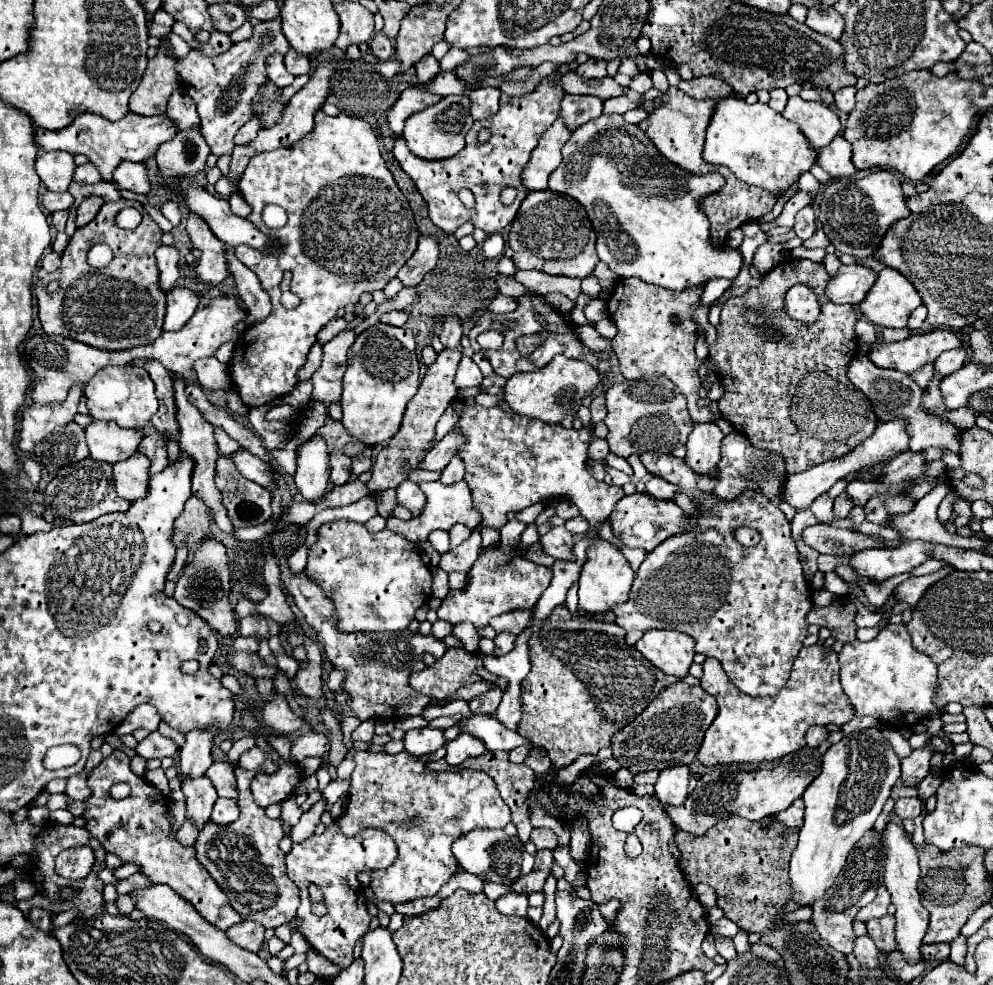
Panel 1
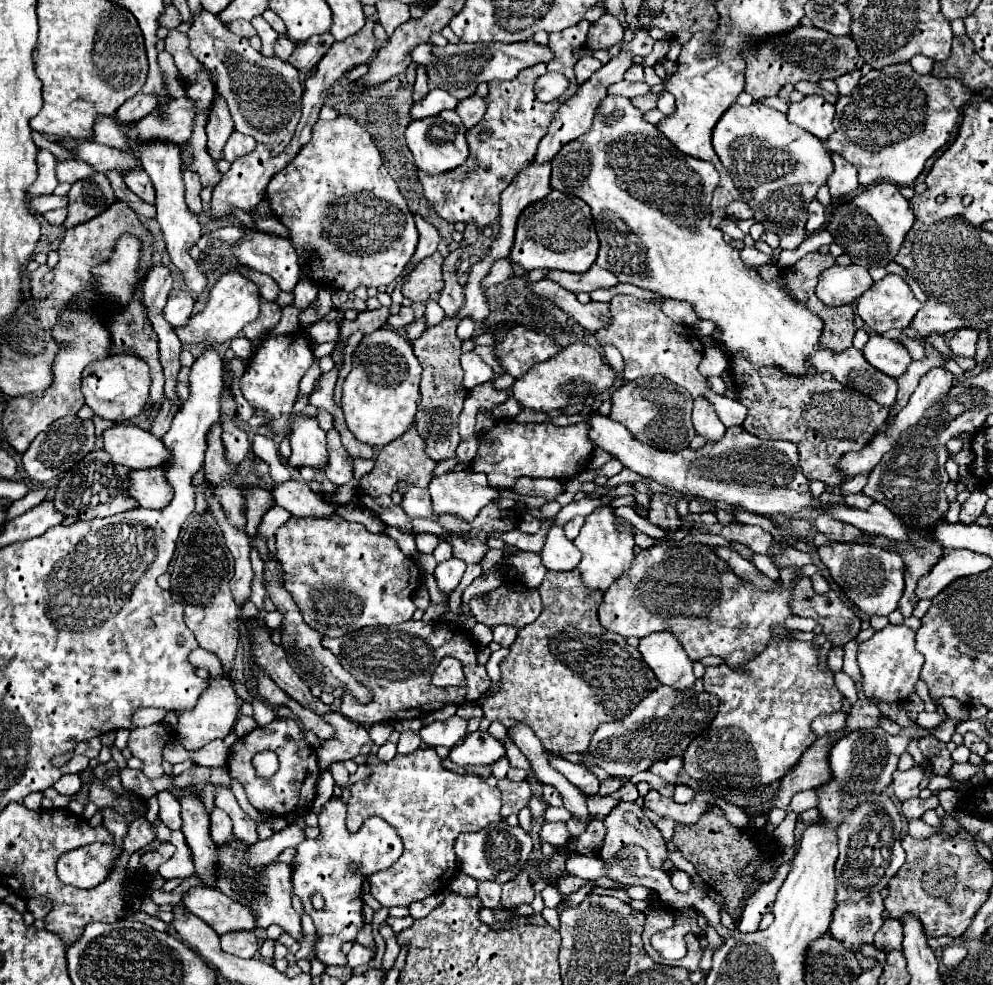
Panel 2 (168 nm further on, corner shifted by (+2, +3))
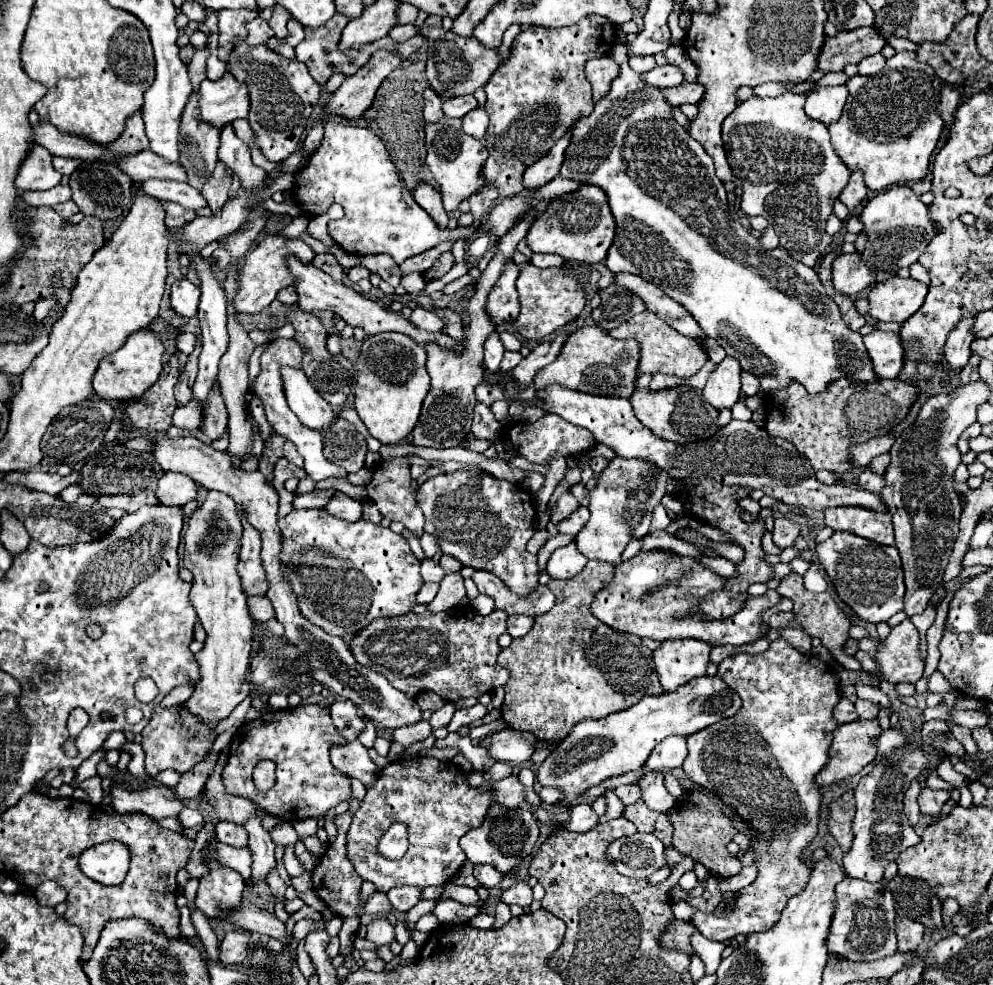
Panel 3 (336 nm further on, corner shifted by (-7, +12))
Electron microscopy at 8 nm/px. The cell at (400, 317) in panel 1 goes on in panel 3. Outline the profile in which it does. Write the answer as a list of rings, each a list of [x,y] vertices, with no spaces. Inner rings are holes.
[[[417,307],[417,309],[413,311],[413,315],[411,315],[409,321],[411,321],[413,325],[421,327],[421,329],[427,329],[427,331],[441,331],[441,329],[443,329],[443,321],[441,321],[437,315],[433,315],[431,311],[423,309],[423,307]]]

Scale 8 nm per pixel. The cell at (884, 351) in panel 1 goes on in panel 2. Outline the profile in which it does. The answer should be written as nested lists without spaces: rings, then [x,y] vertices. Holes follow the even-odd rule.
[[[880,334],[870,336],[862,354],[874,368],[882,370],[884,374],[890,374],[892,378],[900,378],[912,362],[912,356],[902,342],[884,338]]]

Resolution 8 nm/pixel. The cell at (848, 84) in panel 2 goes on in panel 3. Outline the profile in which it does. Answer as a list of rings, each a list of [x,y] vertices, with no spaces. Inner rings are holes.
[[[881,53],[863,59],[863,61],[859,63],[859,75],[875,75],[875,73],[879,73],[879,71],[885,67],[885,61],[887,61],[887,59],[885,59]]]

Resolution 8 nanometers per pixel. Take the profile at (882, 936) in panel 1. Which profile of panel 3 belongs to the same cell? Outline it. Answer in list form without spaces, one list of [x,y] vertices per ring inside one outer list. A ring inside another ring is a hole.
[[[897,917],[897,939],[899,939],[899,951],[907,953],[911,949],[917,949],[917,945],[923,941],[923,933],[925,927],[917,921],[905,919],[905,917]]]

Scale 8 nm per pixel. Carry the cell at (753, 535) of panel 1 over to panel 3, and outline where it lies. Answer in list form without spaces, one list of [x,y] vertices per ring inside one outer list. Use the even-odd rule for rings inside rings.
[[[777,517],[775,519],[775,529],[773,529],[773,541],[777,547],[785,549],[795,543],[795,539],[801,535],[801,525],[797,521]]]

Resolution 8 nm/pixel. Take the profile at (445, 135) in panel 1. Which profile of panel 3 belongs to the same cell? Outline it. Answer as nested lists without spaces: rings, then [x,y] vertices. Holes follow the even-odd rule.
[[[443,117],[443,121],[435,125],[427,125],[427,167],[431,169],[435,181],[439,183],[445,211],[451,215],[463,201],[475,195],[485,183],[481,179],[483,163],[487,161],[487,149],[481,141],[467,137],[461,131],[461,119]]]

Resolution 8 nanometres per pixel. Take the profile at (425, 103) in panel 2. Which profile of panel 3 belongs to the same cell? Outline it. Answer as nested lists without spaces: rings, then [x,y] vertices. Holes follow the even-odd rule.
[[[473,95],[467,97],[453,97],[451,101],[443,101],[443,111],[447,117],[465,117],[469,111],[473,111],[475,107],[479,107],[477,99]]]

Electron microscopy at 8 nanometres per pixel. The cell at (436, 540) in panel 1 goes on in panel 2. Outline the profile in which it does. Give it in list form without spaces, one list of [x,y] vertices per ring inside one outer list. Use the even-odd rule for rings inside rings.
[[[416,534],[416,548],[424,554],[430,554],[434,552],[434,548],[438,546],[440,538],[434,536],[434,534]]]

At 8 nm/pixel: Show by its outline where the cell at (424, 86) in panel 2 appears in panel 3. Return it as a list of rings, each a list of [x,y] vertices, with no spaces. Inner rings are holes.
[[[427,87],[423,97],[425,97],[425,111],[423,111],[425,123],[431,125],[435,121],[441,121],[443,119],[443,101],[441,101],[441,97],[431,87]]]

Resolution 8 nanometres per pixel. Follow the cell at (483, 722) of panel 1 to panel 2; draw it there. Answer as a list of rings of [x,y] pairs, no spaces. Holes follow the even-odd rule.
[[[546,750],[546,754],[548,754],[550,766],[552,766],[554,770],[558,770],[562,776],[566,776],[566,778],[568,778],[574,786],[578,786],[584,794],[588,794],[588,796],[598,794],[600,780],[598,780],[592,772],[588,772],[586,768],[582,768],[582,766],[578,766],[578,764],[572,764],[572,762],[556,756],[554,752],[548,752],[548,750]]]

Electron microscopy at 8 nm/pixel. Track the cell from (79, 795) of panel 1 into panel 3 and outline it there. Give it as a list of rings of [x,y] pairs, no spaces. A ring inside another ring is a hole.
[[[115,785],[111,789],[111,797],[117,813],[145,813],[157,821],[163,817],[179,819],[179,813],[185,807],[177,793],[163,785],[149,785],[139,791],[125,791]]]

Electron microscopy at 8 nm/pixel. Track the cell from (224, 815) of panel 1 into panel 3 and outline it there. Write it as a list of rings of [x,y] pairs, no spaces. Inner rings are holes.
[[[229,821],[217,823],[217,839],[231,847],[247,847],[247,831]]]

